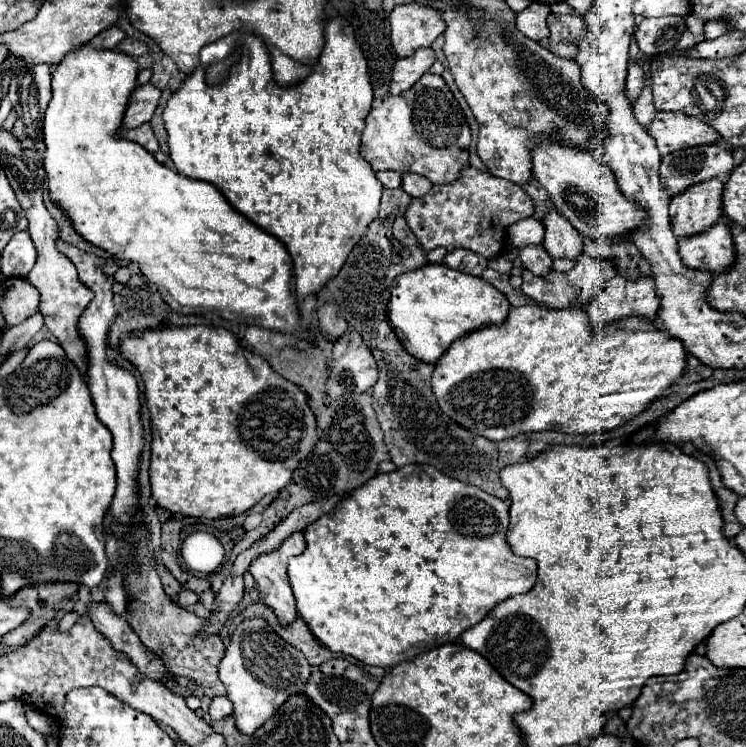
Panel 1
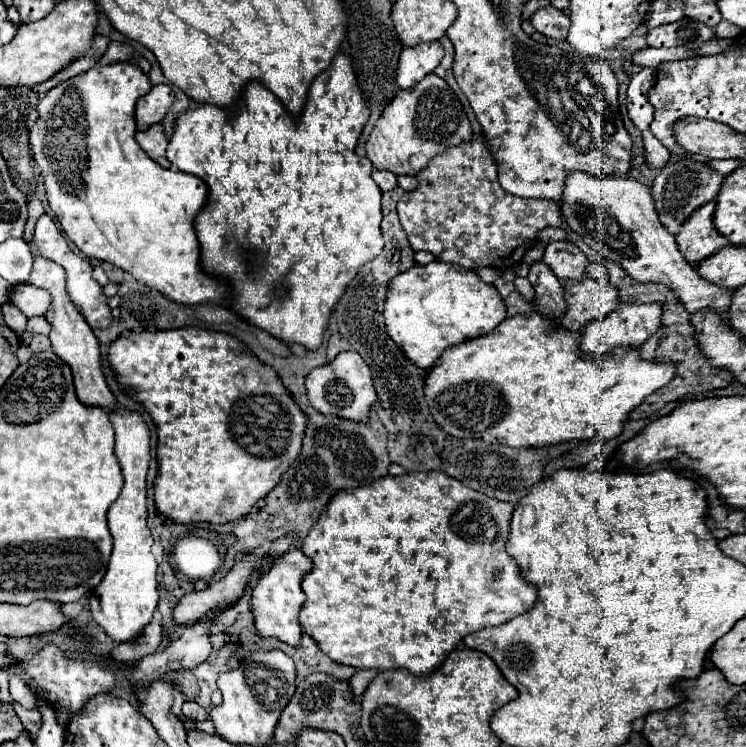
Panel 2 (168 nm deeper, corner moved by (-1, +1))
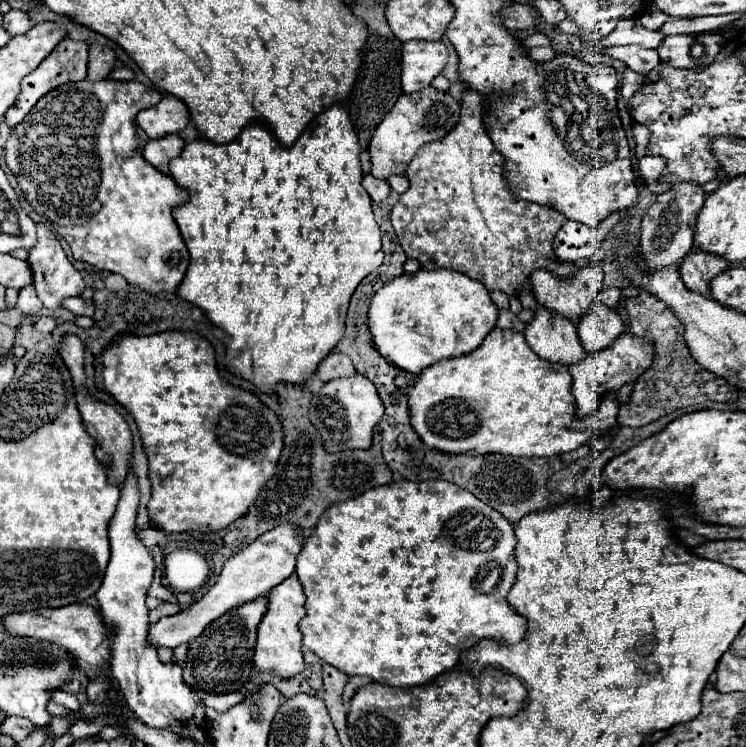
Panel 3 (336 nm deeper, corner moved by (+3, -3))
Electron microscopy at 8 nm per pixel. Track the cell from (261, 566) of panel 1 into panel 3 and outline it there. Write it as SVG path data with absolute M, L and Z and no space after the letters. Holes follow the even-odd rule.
M293 574L279 586L275 586L267 596L267 612L263 614L257 628L257 644L253 662L257 670L275 670L283 678L291 678L303 672L303 652L301 652L301 632L297 630L299 620L305 616L305 592L299 578Z

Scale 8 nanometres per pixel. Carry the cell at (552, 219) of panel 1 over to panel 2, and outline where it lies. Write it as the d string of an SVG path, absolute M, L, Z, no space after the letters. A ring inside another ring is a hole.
M549 242L543 254L543 262L559 280L579 282L587 278L587 256L571 242Z

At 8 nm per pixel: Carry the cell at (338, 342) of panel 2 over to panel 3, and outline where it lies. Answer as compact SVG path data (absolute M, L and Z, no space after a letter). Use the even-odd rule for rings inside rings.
M333 350L333 352L319 364L319 368L317 368L315 374L317 374L323 382L327 382L327 380L333 380L333 378L351 376L353 372L355 372L355 368L353 368L351 360L349 360L345 354Z

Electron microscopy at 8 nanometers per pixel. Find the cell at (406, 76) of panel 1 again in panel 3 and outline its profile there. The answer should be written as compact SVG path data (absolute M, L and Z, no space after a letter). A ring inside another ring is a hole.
M411 40L403 44L401 64L401 88L403 92L419 92L429 86L431 80L441 74L447 64L447 48L441 40L425 42Z

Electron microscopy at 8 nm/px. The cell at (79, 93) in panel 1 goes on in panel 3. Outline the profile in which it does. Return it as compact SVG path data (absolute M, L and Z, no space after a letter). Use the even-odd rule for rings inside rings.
M105 78L105 80L97 80L97 82L91 82L91 80L81 80L81 82L75 82L75 84L67 84L67 86L59 86L51 92L47 92L31 110L31 114L27 114L27 118L23 118L23 122L19 126L15 126L15 130L11 132L11 138L7 140L5 144L5 158L7 158L7 166L11 168L11 172L17 176L19 180L19 186L23 190L23 194L27 196L27 200L31 202L31 206L41 214L45 216L53 226L59 226L55 228L59 236L63 236L73 252L73 258L75 260L81 260L81 262L89 262L91 266L99 268L99 270L107 270L107 272L115 272L115 274L121 274L131 286L137 286L139 290L143 292L149 292L149 294L159 294L159 292L175 292L185 276L185 270L187 270L187 264L189 264L189 250L181 238L181 232L177 228L177 222L173 220L173 208L175 206L181 206L187 202L189 194L187 190L183 190L171 176L165 176L161 174L159 170L155 170L141 154L141 136L139 136L139 126L135 124L135 116L139 110L143 108L151 108L155 106L157 102L161 100L161 92L155 90L155 88L149 88L145 86L143 82L137 82L137 80L129 80L129 82L121 82L121 80L111 80L111 78Z

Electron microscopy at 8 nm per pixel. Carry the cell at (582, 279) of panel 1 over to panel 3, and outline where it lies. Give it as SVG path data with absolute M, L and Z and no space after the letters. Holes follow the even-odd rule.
M593 302L591 310L577 320L577 332L583 348L587 352L599 352L609 346L621 332L625 322L615 308L605 306L603 302Z

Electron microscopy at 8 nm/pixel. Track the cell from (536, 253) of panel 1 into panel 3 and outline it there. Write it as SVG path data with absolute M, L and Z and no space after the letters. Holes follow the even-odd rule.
M539 304L535 306L533 312L535 312L535 318L525 328L525 340L533 348L533 352L549 362L561 362L561 364L579 362L585 350L579 342L575 322L571 322L569 318L559 318L553 310L545 310L545 306L539 306Z

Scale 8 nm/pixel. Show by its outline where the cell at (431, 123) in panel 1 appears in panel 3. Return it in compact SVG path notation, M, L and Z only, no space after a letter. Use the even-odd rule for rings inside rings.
M427 86L417 94L401 94L393 110L387 114L387 118L383 118L383 122L377 126L369 142L369 154L373 164L371 174L375 178L405 174L409 162L413 160L413 156L423 144L445 138L457 126L459 112L461 112L461 106L449 92L441 92L433 86Z

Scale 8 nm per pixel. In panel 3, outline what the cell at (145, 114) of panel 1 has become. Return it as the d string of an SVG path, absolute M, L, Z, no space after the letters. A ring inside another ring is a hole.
M163 96L159 104L137 114L137 124L149 138L161 138L183 130L187 126L187 116L189 110L179 98Z

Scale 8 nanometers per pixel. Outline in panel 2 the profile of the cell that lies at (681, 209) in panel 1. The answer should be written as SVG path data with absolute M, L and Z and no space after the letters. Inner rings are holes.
M711 200L709 206L701 206L693 218L689 218L687 226L679 232L677 246L683 254L683 258L697 268L701 260L717 254L721 248L729 246L727 238L723 238L715 226L713 226L713 212L715 212L715 200Z

